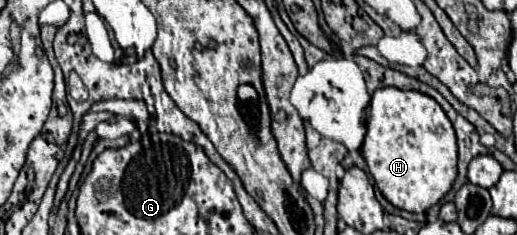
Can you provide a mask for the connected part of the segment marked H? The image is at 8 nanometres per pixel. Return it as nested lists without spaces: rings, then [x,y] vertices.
[[[378,88],[372,94],[362,156],[382,196],[392,206],[414,214],[438,204],[458,176],[458,146],[452,122],[436,100],[414,90]]]

